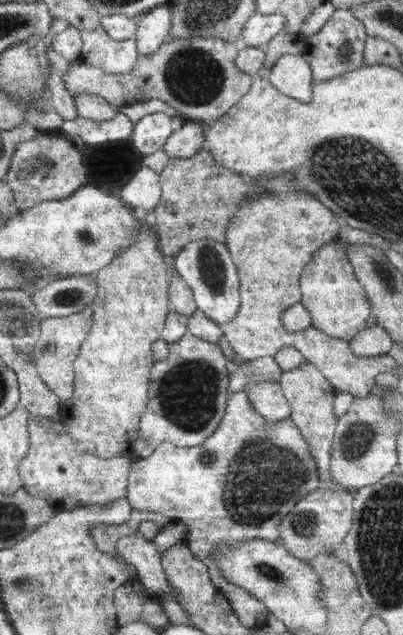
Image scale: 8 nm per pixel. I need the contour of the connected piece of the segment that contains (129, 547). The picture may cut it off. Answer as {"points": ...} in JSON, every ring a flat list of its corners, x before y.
{"points":[[138,533,122,536,116,543,118,557,138,570,138,582,157,595,166,594,170,599,178,601,180,593,168,584,168,576,161,566,162,553,154,545]]}

